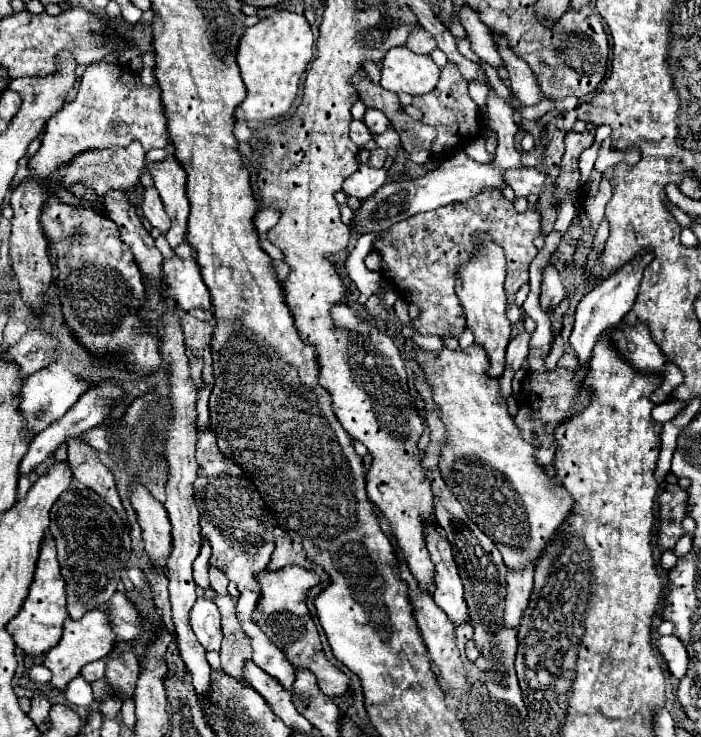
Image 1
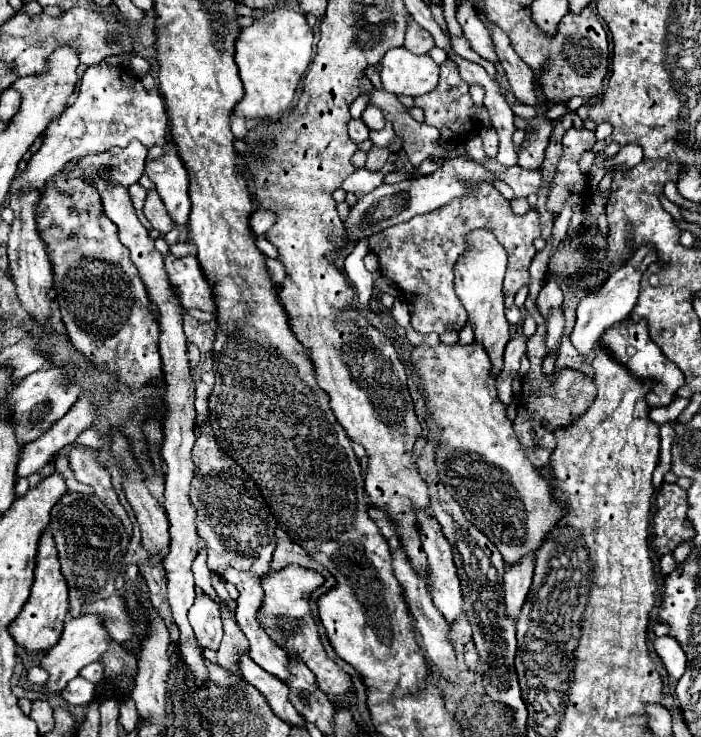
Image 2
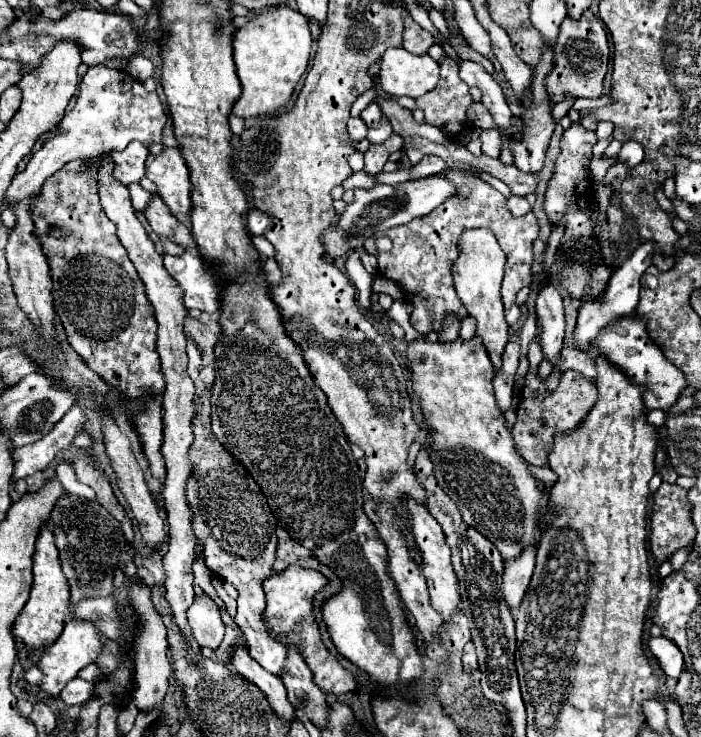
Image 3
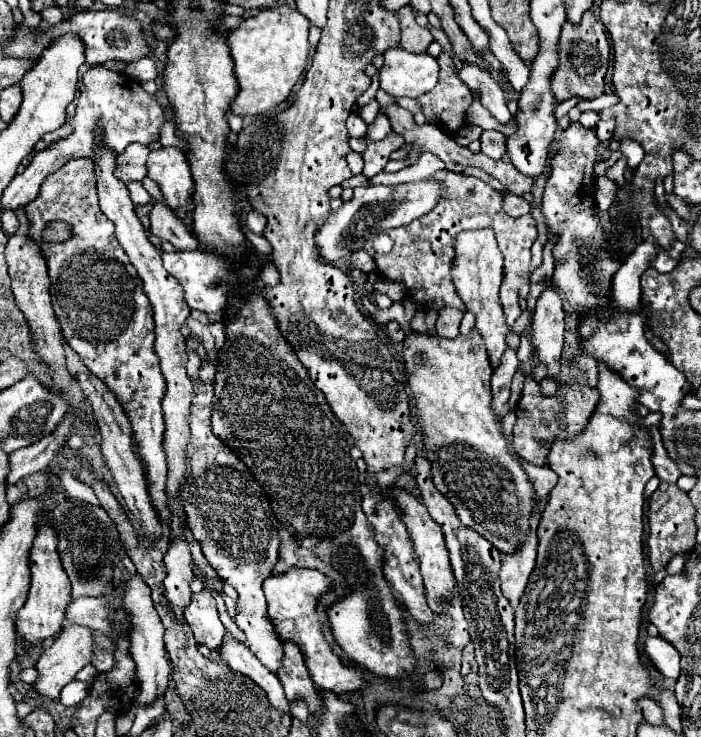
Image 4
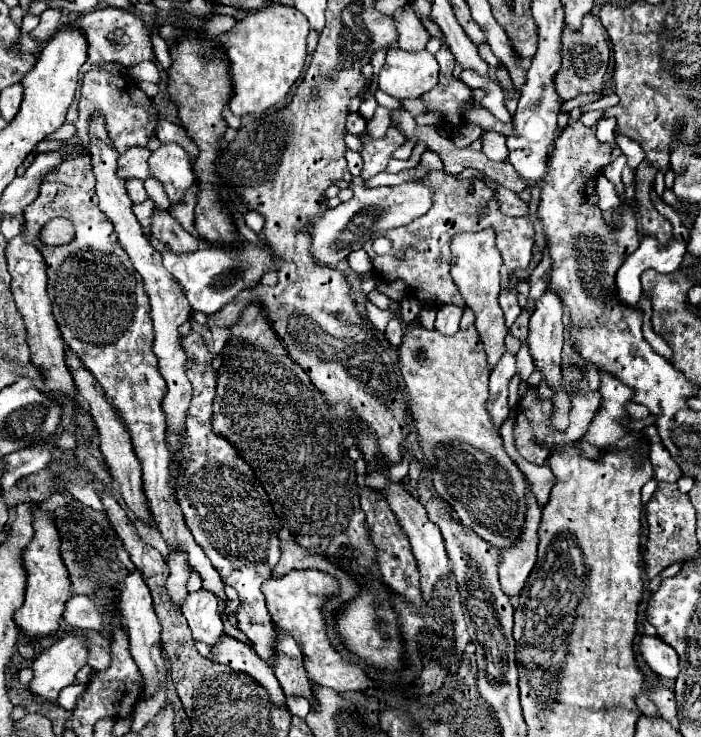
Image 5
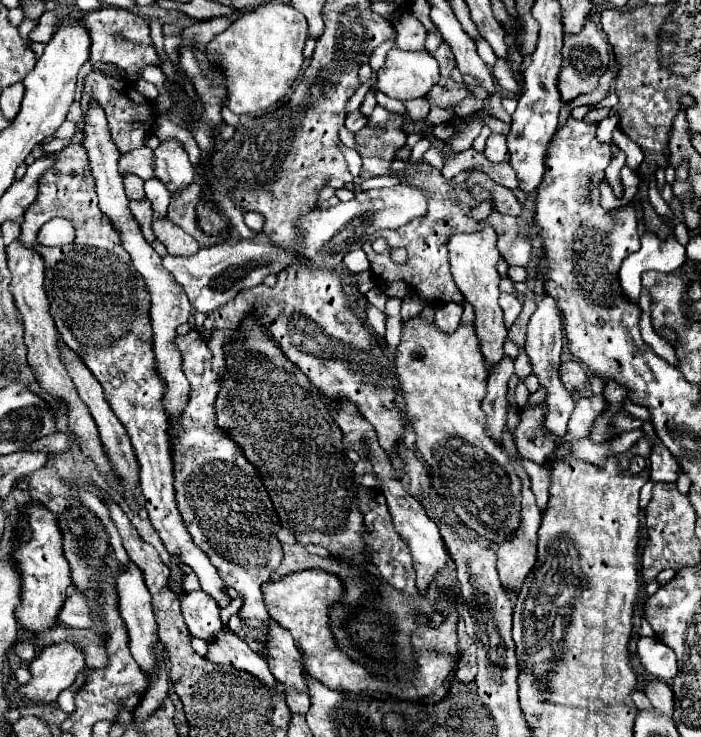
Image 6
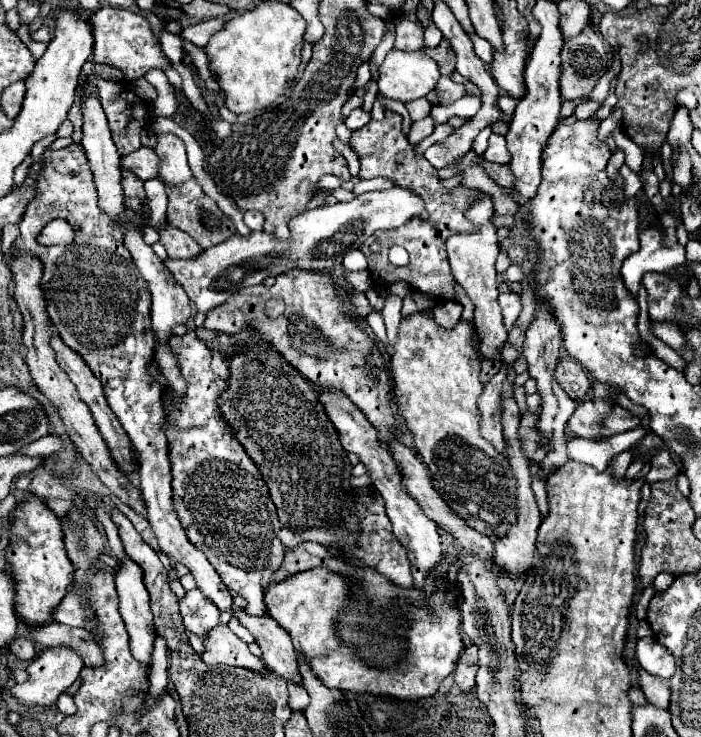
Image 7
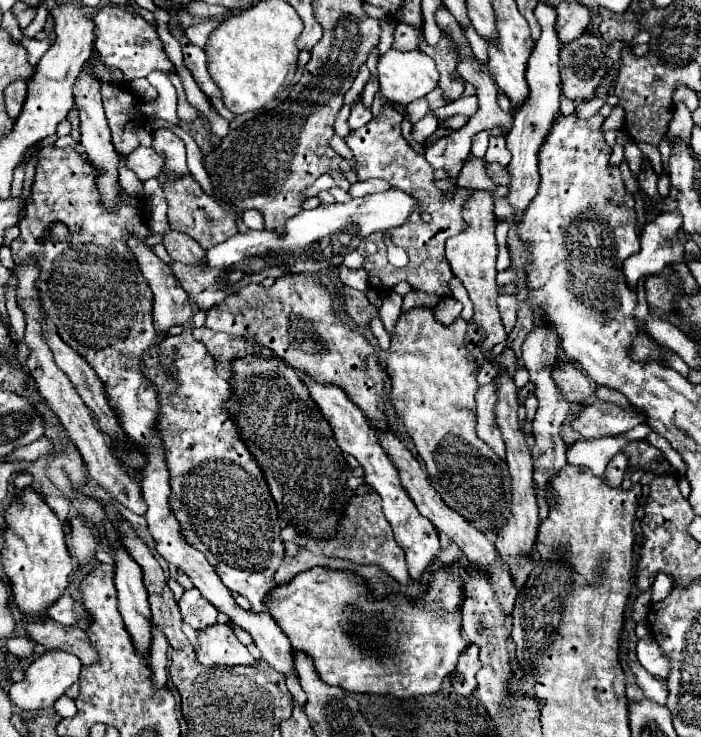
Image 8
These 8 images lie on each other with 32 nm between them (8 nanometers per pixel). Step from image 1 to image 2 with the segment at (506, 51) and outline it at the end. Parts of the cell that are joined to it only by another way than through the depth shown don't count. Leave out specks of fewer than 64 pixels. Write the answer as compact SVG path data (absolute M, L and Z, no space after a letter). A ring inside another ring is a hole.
M488 26L488 28L490 28L490 34L492 34L492 40L494 40L494 50L500 58L500 64L506 70L506 76L508 76L508 82L510 82L514 96L522 104L534 106L538 102L534 72L530 72L530 68L518 58L518 54L514 54L508 36L502 30L498 30L496 26Z

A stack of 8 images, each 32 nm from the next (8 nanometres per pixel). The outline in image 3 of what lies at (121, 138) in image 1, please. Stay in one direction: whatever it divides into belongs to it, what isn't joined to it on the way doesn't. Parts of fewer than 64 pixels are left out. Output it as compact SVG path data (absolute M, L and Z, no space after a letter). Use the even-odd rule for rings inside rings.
M98 64L88 68L78 90L80 94L74 108L64 114L54 130L50 130L52 138L46 140L44 146L30 158L26 170L14 176L10 188L6 190L8 204L38 194L46 178L56 174L56 170L62 170L62 166L70 160L84 160L110 150L124 150L132 140L138 140L144 146L162 144L164 126L168 122L164 106L156 92L146 92L144 86L128 72Z

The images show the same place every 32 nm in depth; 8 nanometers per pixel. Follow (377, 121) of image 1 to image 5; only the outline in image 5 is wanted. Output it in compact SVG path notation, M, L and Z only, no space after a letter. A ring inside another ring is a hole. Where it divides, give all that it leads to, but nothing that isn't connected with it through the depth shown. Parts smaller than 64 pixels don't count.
M368 96L364 102L362 102L362 106L360 106L360 116L366 120L366 122L370 122L372 120L372 116L374 116L374 112L376 112L376 108L378 108L378 102L374 100L374 96Z

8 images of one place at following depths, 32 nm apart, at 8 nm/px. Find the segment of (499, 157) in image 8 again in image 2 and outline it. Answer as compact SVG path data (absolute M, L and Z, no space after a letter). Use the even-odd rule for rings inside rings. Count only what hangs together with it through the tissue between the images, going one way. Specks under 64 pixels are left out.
M482 128L482 130L480 130L480 136L482 136L482 140L484 140L484 152L486 152L490 158L494 158L496 152L498 152L498 134L496 134L496 130L492 130L492 128Z

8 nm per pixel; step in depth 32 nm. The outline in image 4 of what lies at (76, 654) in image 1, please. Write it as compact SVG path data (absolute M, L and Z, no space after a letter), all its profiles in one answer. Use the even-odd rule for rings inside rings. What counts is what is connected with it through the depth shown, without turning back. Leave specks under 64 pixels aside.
M66 624L62 634L54 640L54 644L50 648L46 648L40 656L40 660L36 662L36 670L40 672L38 682L34 684L36 690L48 698L58 698L60 690L74 680L76 672L80 672L86 664L90 664L92 654L96 650L96 642L92 636L92 628L88 626L80 626L80 624Z

